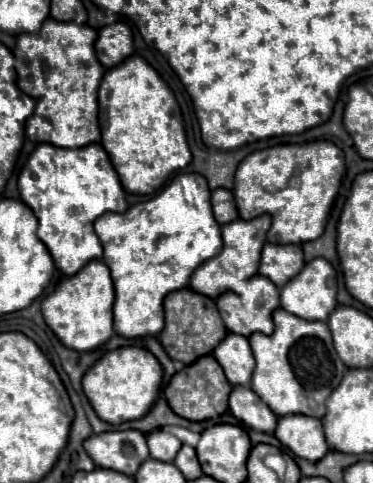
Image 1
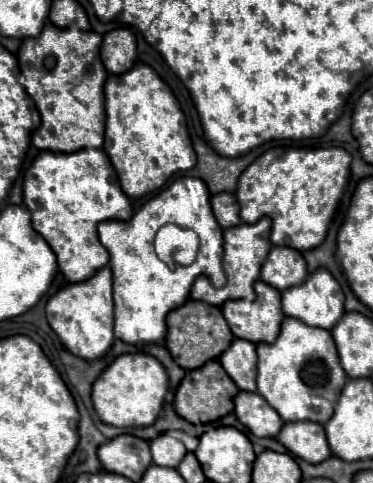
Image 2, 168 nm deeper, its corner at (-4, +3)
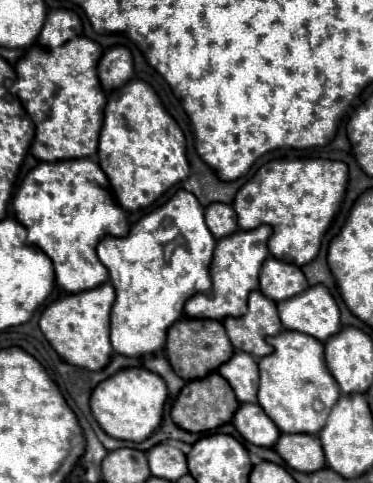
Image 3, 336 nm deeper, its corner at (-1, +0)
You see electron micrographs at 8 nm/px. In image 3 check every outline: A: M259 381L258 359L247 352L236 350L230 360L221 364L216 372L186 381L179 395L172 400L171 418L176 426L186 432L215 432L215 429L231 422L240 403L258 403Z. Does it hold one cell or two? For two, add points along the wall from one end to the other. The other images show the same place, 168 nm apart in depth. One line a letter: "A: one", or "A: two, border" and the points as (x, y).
A: two, border (216, 372), (228, 383), (239, 403)

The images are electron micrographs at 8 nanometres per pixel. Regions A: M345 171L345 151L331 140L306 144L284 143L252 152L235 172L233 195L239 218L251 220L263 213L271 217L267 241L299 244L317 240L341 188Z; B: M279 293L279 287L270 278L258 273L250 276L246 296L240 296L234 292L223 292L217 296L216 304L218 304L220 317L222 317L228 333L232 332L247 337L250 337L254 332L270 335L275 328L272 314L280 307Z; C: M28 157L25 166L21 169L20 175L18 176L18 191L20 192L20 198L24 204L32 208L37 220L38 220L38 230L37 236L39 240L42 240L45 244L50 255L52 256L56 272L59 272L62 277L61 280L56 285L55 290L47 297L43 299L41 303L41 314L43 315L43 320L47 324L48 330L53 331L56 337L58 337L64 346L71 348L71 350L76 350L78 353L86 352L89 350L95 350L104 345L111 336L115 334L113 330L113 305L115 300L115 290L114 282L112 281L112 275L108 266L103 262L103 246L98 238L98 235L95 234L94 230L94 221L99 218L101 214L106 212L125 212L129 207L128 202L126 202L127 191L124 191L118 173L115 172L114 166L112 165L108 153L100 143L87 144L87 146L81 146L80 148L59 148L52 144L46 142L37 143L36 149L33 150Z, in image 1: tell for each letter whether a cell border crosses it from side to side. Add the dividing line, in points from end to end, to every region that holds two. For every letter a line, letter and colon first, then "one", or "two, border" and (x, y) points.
A: one
B: one
C: two, border (102, 259), (90, 259), (71, 275), (62, 276)

